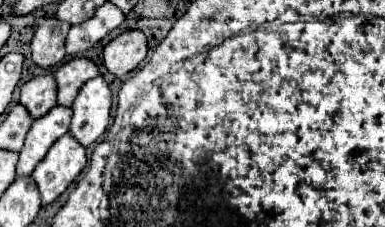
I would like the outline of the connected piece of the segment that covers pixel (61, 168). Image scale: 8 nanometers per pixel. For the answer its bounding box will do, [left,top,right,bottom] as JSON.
[31,134,87,206]

